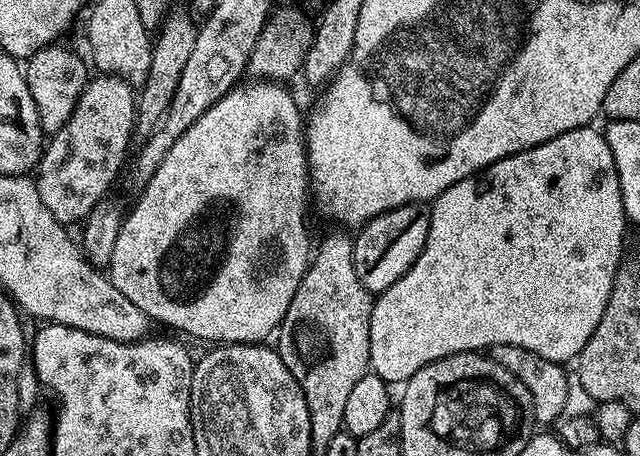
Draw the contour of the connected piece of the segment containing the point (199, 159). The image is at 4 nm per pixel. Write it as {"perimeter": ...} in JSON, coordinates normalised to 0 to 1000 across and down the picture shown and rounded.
{"perimeter":[[[389,178],[363,191],[350,213],[336,221],[305,274],[261,327],[261,344],[242,371],[236,397],[219,412],[214,447],[208,465],[197,469],[189,482],[186,520],[180,526],[180,555],[173,555],[173,572],[167,588],[167,610],[172,621],[198,651],[209,669],[217,669],[222,686],[241,711],[259,708],[289,735],[303,735],[308,743],[322,743],[327,757],[350,757],[355,752],[398,752],[428,732],[438,719],[442,695],[448,686],[448,669],[455,669],[455,651],[467,634],[486,575],[486,533],[483,542],[483,498],[477,491],[477,452],[486,445],[486,404],[483,399],[483,344],[477,327],[477,281],[473,276],[473,243],[464,237],[450,189],[433,178]]]}

